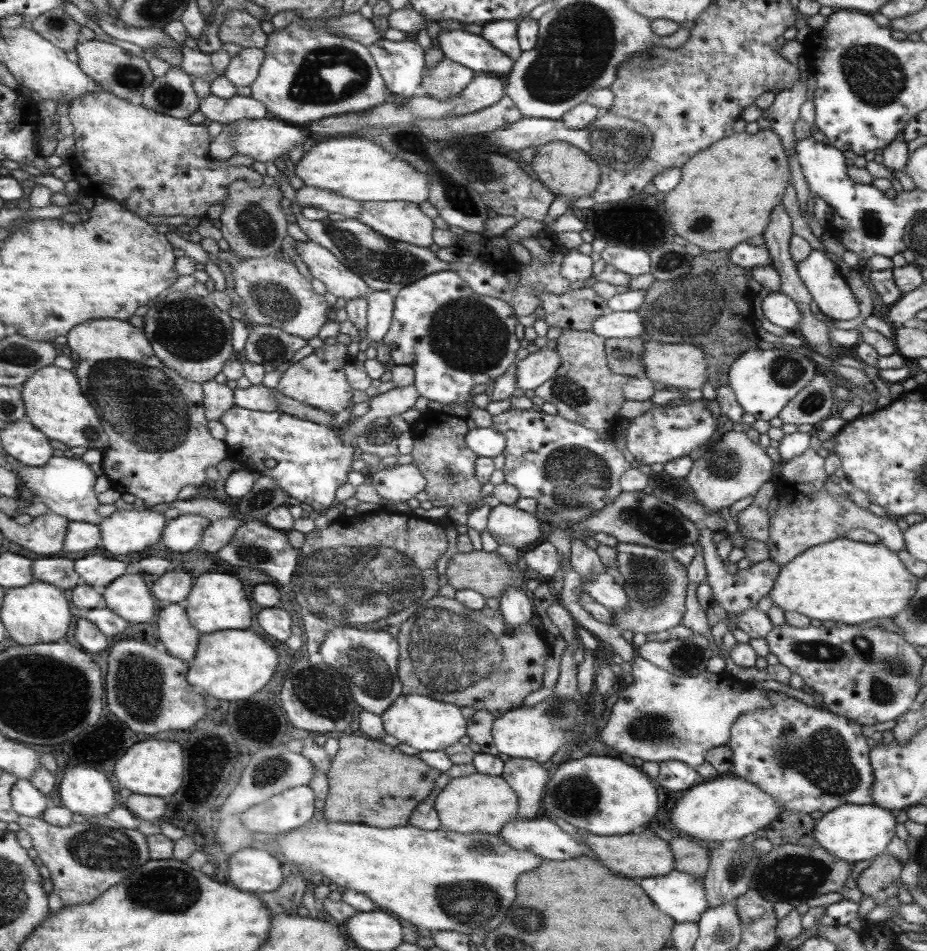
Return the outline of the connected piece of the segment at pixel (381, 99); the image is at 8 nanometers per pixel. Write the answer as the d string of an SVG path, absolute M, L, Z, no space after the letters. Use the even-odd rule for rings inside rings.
M338 16L308 19L308 22L293 20L284 29L270 33L264 49L265 63L258 80L250 88L251 96L262 101L272 117L305 127L329 116L365 108L373 110L387 103L386 98L393 94L366 45L329 32L322 26L325 21L335 17ZM347 90L351 90L351 94L343 96Z

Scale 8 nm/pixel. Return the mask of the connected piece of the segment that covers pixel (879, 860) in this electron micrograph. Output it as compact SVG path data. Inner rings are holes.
M887 852L883 856L876 856L854 881L859 892L871 896L874 903L879 905L883 904L885 898L897 895L901 890L899 872L901 865Z

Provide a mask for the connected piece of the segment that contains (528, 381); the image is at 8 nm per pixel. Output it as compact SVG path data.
M544 346L537 351L530 351L523 359L516 361L515 376L518 379L518 387L521 392L534 390L546 380L553 378L561 360L555 349Z

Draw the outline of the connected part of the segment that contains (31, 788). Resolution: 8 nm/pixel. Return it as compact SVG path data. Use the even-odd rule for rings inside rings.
M19 779L12 790L14 809L21 816L42 818L51 805L49 797L29 779Z

